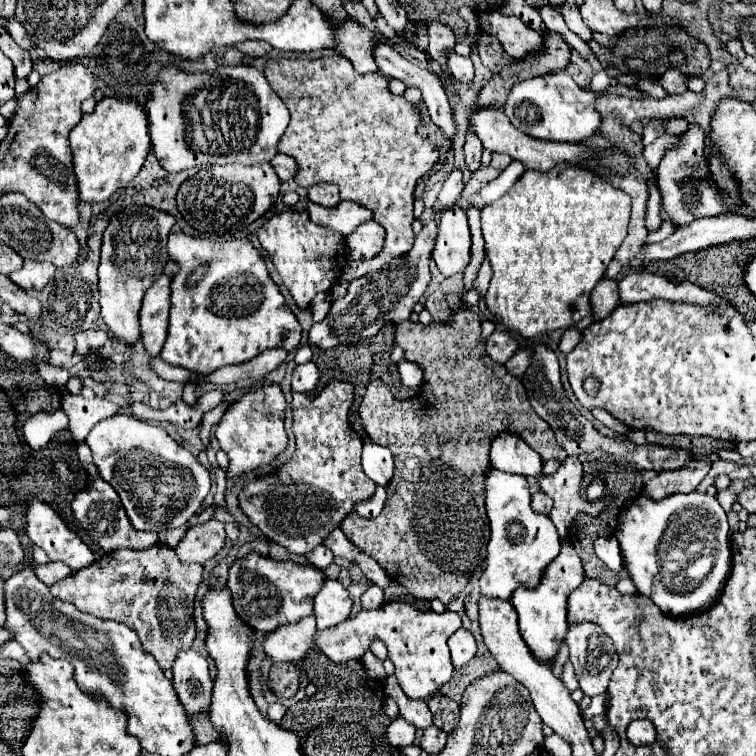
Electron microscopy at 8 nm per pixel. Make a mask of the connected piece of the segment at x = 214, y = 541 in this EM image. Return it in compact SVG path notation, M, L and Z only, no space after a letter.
M210 518L208 522L196 524L188 530L186 538L178 544L176 554L186 564L192 564L192 562L204 564L206 560L214 558L222 550L224 540L226 540L224 524Z

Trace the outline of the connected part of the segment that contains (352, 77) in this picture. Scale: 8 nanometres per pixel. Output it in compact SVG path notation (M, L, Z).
M316 56L316 58L280 58L268 60L264 66L264 76L270 82L272 90L284 100L286 108L290 110L290 124L280 138L278 152L292 156L296 160L298 172L294 182L302 188L310 188L312 184L328 182L340 186L340 198L364 204L366 208L374 210L374 220L380 222L386 230L386 244L384 250L374 256L372 260L346 261L340 278L342 280L356 280L368 272L380 270L396 256L408 252L414 244L412 234L412 210L414 210L414 188L416 182L432 170L434 164L440 162L437 147L416 132L420 124L420 110L418 104L408 102L404 96L396 96L388 90L386 76L380 72L376 74L358 74L354 72L352 64L338 56Z

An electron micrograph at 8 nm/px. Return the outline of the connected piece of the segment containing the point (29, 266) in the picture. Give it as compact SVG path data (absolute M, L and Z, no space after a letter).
M24 260L24 266L18 272L8 274L8 280L18 284L20 288L28 290L42 290L48 280L54 276L56 268L48 262L36 262L36 260Z

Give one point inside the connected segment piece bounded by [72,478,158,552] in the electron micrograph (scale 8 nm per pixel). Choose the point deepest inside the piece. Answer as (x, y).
(97, 507)

